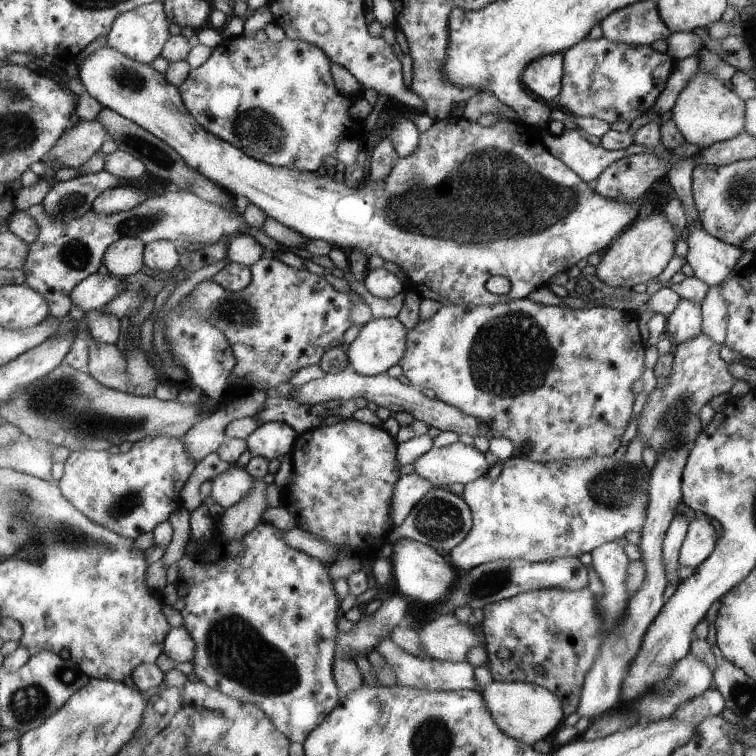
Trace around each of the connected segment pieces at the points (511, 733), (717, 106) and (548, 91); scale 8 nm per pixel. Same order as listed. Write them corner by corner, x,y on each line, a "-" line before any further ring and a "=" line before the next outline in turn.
494,681
485,686
482,693
487,701
488,710
494,717
496,724
509,737
533,745
538,740
544,740
554,734
554,730
564,720
563,701
555,693
537,684
513,682
503,683
=
698,69
695,76
678,95
671,109
672,119
685,140
698,148
705,149
711,144
734,138
746,128
747,103
729,84
703,74
=
562,51
544,55
532,62
523,72
525,86
549,104
552,98
558,98
560,94
560,80
564,76
562,55

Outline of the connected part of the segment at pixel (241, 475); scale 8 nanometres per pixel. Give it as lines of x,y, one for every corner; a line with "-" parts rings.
234,465
210,482
212,483
210,501
225,510
238,504
249,494
255,478
246,471
246,468

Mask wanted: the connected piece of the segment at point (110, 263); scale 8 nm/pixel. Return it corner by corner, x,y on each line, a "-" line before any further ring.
133,236
122,237
107,248
103,263
112,275
126,277
140,271
145,265
145,250
146,244
142,239

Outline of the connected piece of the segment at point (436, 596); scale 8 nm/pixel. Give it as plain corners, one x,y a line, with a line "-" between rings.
402,540
393,544
393,552
388,557
394,567
394,588
408,598
424,606
440,603
452,590
452,580
456,582
456,568
450,568
450,560
444,560
435,548
413,540

